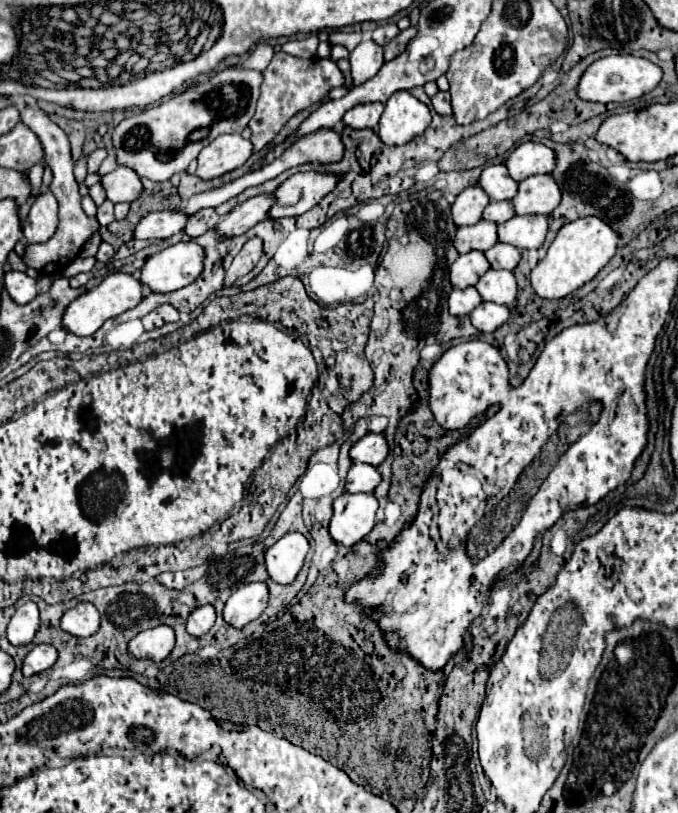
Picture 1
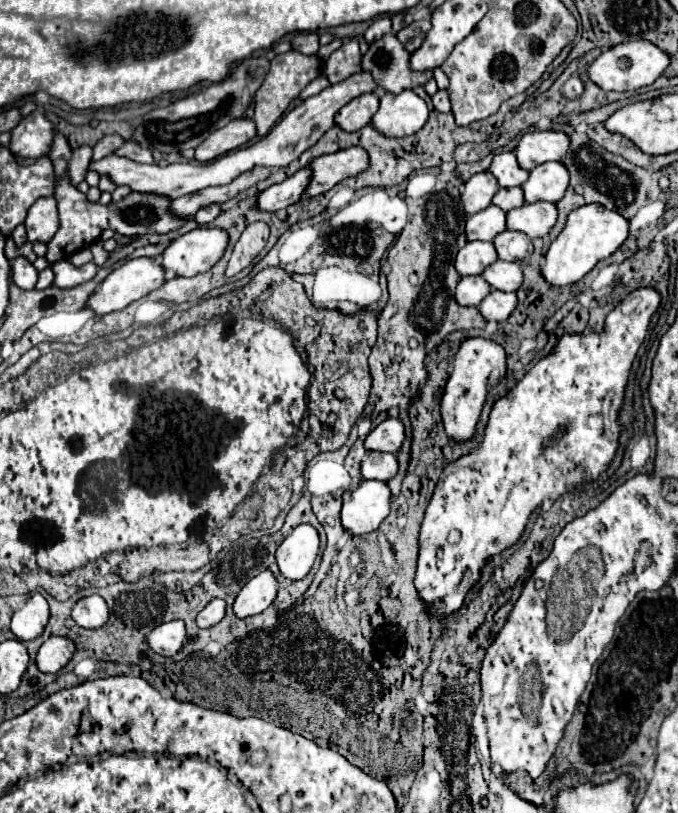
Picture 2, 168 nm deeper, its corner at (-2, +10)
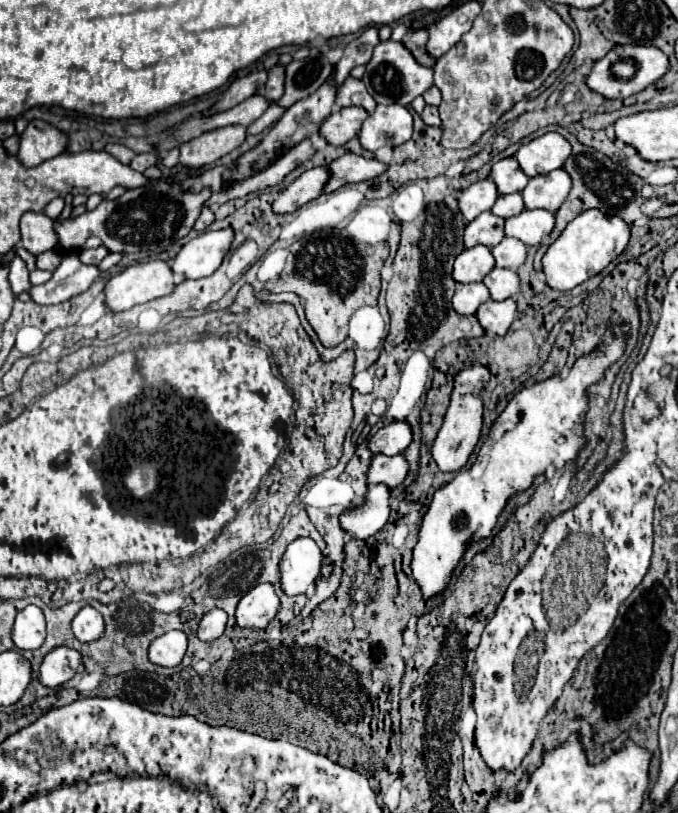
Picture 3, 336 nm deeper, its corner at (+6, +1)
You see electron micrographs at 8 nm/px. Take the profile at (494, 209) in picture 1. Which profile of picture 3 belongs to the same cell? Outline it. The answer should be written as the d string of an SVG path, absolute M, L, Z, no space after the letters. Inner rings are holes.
M506 194L506 196L500 196L496 200L496 204L492 206L492 212L500 218L510 218L510 216L516 216L524 210L524 202L522 202L522 194Z

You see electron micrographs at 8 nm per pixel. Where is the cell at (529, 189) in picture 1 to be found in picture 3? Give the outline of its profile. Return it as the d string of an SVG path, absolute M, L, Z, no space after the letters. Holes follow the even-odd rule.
M552 170L550 174L534 176L522 190L526 210L542 208L548 212L556 212L568 196L570 186L572 180L564 170Z

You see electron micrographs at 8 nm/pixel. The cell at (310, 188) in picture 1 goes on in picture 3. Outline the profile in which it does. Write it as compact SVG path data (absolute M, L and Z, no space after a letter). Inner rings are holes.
M348 152L348 154L336 158L332 164L328 164L330 178L328 178L326 186L324 186L324 192L334 192L340 186L358 184L358 182L370 180L370 178L376 178L384 170L386 170L386 164L378 162L376 158L368 160L364 156Z

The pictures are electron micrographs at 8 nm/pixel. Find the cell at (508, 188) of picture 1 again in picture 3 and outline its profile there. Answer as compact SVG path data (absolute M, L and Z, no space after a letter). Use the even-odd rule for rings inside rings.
M504 158L498 160L496 164L492 164L492 172L490 178L494 180L494 184L498 186L500 194L514 194L514 192L522 192L524 186L528 184L528 176L522 172L522 168L518 166L516 158Z

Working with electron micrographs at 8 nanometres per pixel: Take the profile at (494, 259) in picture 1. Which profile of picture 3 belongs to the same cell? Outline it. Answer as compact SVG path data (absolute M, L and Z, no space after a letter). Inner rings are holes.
M504 238L498 246L492 248L496 266L500 268L518 268L526 260L526 246L516 238Z

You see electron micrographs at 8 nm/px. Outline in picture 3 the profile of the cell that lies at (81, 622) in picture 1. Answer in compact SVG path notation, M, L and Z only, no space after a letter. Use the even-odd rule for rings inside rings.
M84 606L72 620L72 632L80 642L98 640L104 632L102 614L92 606Z

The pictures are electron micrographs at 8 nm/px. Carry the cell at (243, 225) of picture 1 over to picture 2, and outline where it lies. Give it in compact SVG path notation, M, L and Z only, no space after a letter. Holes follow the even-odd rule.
M300 169L292 177L288 177L284 183L264 189L258 195L258 207L264 211L278 211L298 203L310 183L310 177L312 177L310 169Z

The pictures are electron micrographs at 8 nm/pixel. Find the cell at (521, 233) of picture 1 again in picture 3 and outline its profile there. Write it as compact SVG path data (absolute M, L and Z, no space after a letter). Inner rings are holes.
M522 210L506 220L506 236L522 240L526 246L544 242L554 228L554 214L548 210Z

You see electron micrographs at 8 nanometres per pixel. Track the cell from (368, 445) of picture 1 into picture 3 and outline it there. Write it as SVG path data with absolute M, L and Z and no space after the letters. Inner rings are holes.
M390 422L384 428L380 428L368 442L368 448L372 454L402 454L406 446L412 442L412 432L406 422Z

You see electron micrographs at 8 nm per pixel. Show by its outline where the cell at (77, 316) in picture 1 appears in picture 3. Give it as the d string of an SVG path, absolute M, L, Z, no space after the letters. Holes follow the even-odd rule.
M162 260L136 262L106 282L106 306L118 314L136 304L166 296L174 290L172 270Z

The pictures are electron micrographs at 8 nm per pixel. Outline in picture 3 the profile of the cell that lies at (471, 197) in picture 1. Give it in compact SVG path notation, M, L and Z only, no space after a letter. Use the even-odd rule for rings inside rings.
M490 178L486 180L480 180L480 182L474 182L472 186L464 188L460 194L458 194L458 204L460 204L460 212L462 216L470 222L474 220L478 214L490 210L494 206L498 198L498 190L494 186L494 182Z

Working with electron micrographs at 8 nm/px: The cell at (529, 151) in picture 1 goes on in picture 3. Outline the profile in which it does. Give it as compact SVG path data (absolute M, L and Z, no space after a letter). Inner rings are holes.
M546 132L528 144L522 144L516 152L516 160L526 176L548 174L562 168L570 156L570 144L558 132Z

